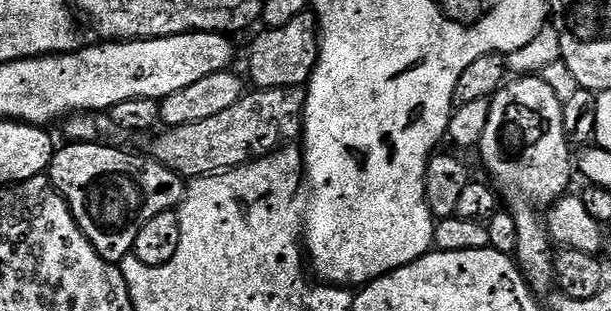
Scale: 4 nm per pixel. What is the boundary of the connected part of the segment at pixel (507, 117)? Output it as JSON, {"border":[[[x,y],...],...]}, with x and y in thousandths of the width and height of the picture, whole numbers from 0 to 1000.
{"border":[[[887,244],[856,248],[851,260],[831,257],[823,283],[802,315],[800,370],[794,399],[792,431],[781,469],[781,492],[797,540],[795,566],[802,592],[813,611],[828,669],[843,707],[843,807],[841,836],[869,939],[877,949],[900,945],[902,923],[910,913],[908,842],[905,836],[905,778],[895,759],[895,717],[885,682],[908,656],[917,633],[930,617],[935,595],[935,550],[938,563],[938,479],[925,447],[925,408],[918,395],[921,328],[892,267]]]}

